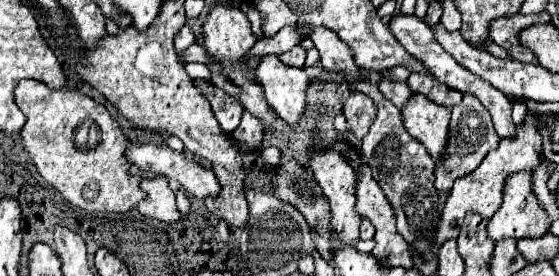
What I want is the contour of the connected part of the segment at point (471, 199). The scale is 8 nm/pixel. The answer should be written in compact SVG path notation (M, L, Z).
M526 112L524 122L518 124L518 128L516 128L516 136L500 140L500 146L496 150L492 150L474 172L466 174L464 178L458 178L454 182L452 192L450 192L446 204L444 204L442 214L440 214L440 222L436 226L432 246L442 246L442 242L446 242L446 240L458 238L458 232L460 232L460 226L462 226L466 214L480 214L482 218L492 218L496 208L502 204L506 178L514 172L532 170L534 166L540 166L540 160L542 160L542 132L540 132L538 120L540 120L538 112Z

